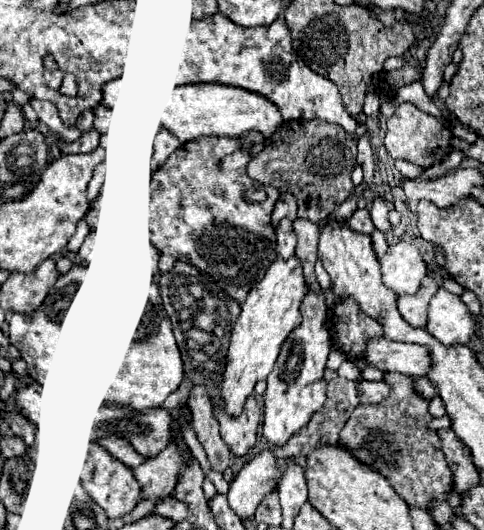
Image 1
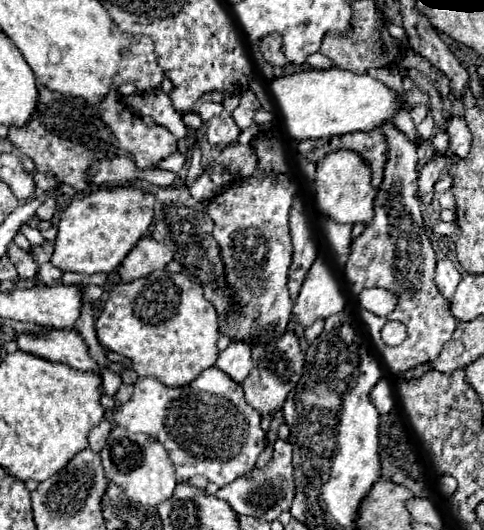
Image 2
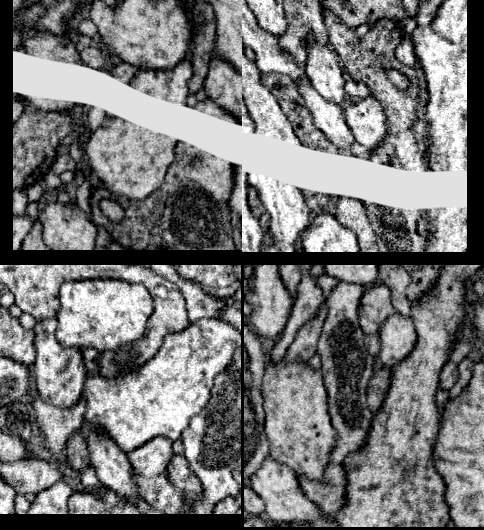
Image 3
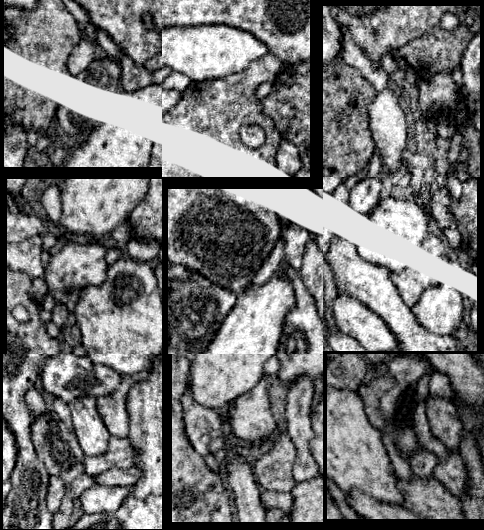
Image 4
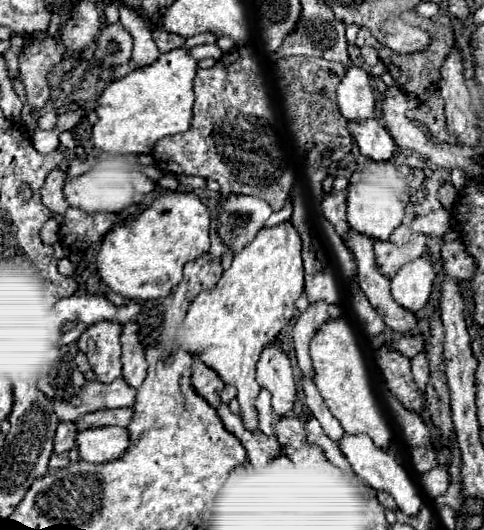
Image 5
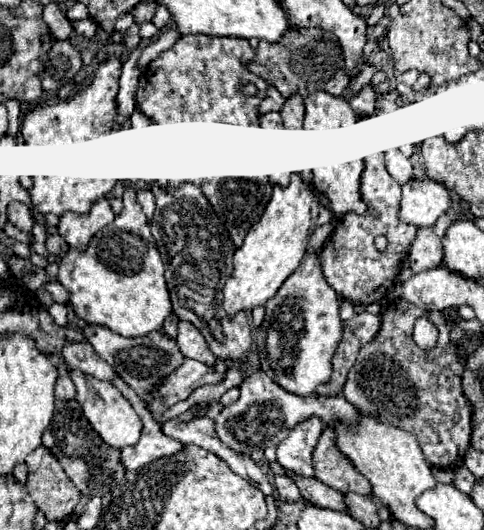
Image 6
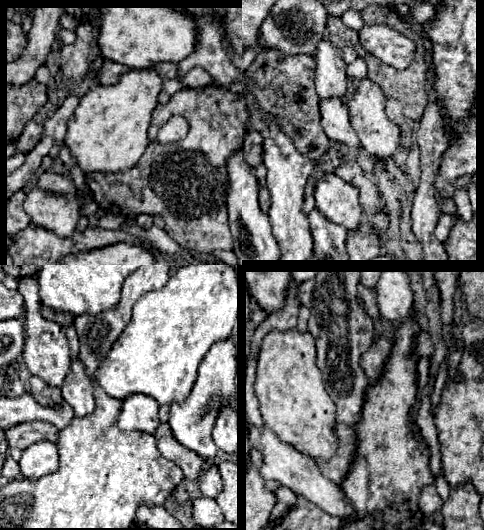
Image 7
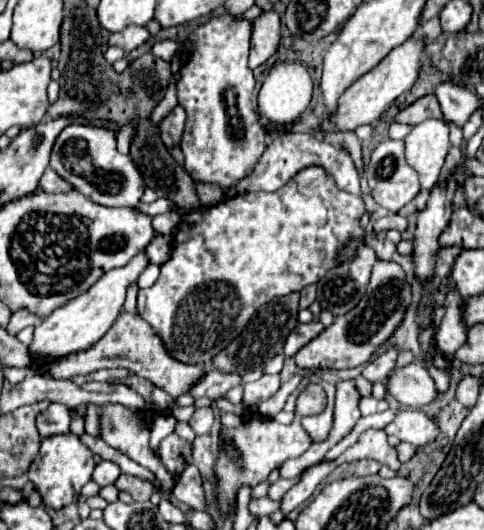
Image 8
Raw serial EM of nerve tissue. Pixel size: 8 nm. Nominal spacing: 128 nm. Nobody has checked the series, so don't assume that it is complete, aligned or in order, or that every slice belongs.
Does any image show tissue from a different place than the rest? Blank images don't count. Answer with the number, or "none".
8

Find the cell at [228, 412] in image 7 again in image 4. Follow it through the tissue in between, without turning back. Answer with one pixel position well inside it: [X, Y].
[250, 416]

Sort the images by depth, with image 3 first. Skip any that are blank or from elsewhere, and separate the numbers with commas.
3, 7, 5, 4, 1, 6, 2

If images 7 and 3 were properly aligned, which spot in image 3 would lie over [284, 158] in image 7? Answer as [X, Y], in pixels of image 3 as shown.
[289, 209]

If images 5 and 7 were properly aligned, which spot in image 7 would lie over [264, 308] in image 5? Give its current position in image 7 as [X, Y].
[208, 328]

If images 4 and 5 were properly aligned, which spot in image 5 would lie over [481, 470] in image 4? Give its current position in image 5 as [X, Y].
[465, 449]

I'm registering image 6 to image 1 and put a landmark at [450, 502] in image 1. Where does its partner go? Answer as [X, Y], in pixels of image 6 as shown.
[455, 441]

